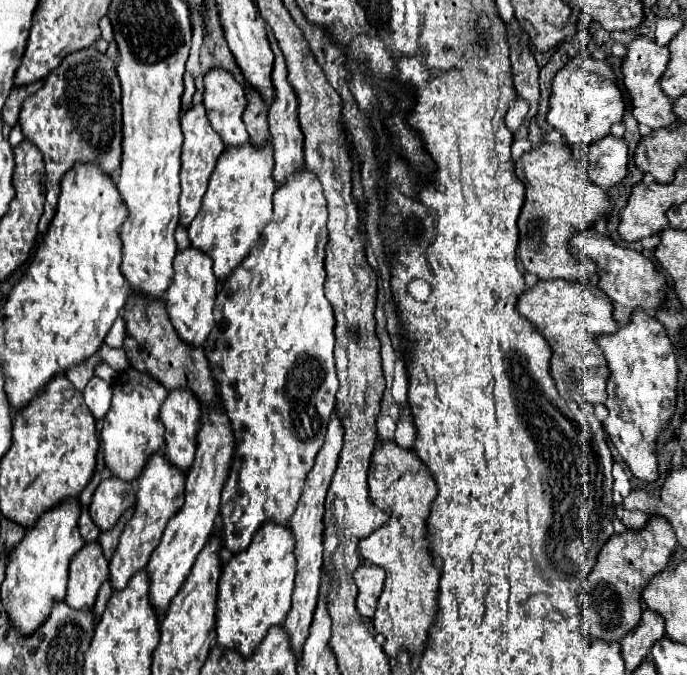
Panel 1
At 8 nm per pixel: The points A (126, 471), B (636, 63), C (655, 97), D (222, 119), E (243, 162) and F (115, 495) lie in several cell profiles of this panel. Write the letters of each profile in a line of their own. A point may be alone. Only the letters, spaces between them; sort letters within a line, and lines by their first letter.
A
B C
D
E
F

